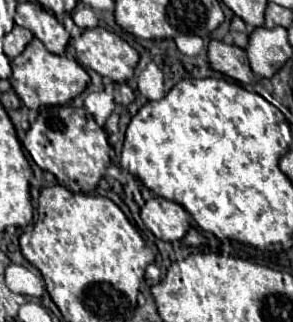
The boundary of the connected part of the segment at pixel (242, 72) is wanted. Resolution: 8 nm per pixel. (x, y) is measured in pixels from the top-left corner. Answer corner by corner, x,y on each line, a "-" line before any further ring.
211,40
207,56
209,56
213,70
237,80
239,84
247,86
251,82
251,76
253,76
253,84
257,82
255,74
251,72
251,66
249,66
249,60
247,60
247,54
243,48
229,46
221,40

